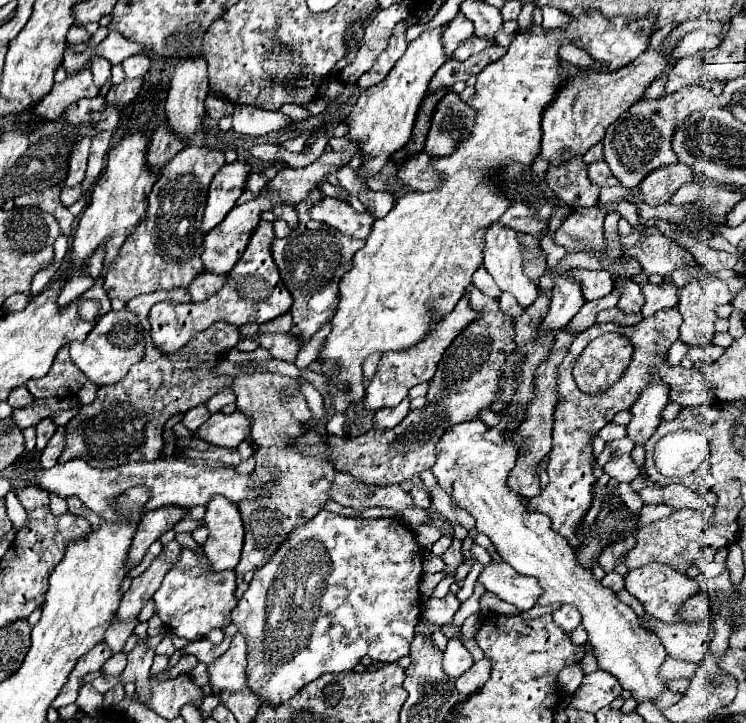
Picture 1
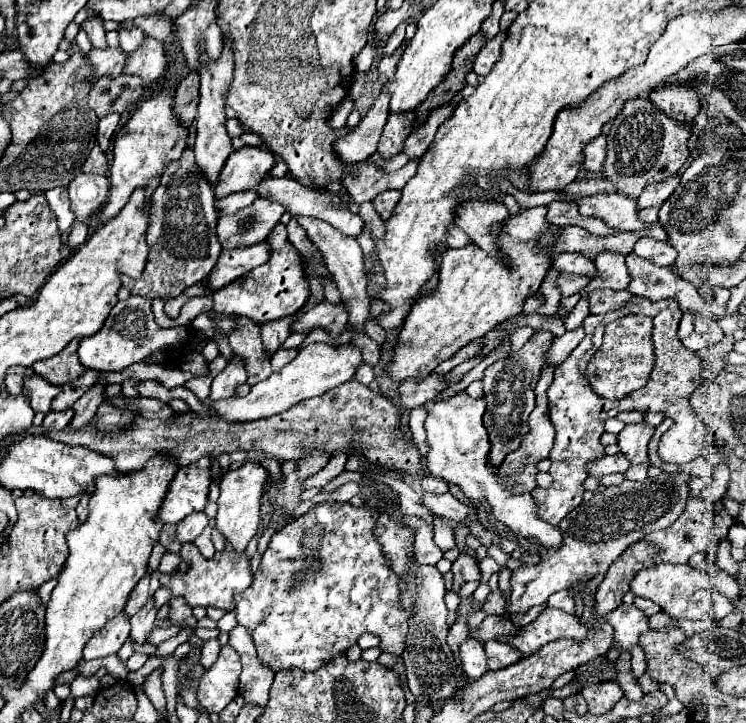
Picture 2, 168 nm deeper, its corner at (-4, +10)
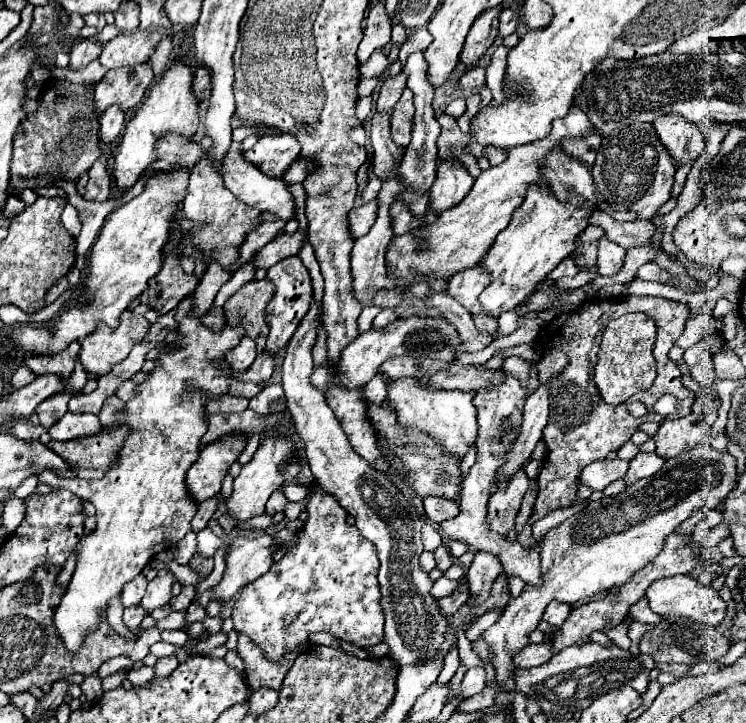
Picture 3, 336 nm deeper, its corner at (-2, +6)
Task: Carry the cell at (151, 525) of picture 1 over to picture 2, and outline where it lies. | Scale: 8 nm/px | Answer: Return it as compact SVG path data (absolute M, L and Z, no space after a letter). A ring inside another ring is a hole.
M203 457L187 467L181 467L173 481L169 483L169 491L159 507L157 523L179 523L187 515L195 511L203 511L207 505L207 493L211 483L211 459Z

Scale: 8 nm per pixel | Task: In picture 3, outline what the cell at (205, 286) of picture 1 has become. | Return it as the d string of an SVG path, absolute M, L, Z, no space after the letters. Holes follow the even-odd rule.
M301 229L295 231L293 235L283 233L283 235L275 237L271 243L267 243L263 249L259 249L259 253L255 255L255 265L269 269L277 261L291 257L291 255L297 255L299 249L303 247L303 243L305 243L305 233Z

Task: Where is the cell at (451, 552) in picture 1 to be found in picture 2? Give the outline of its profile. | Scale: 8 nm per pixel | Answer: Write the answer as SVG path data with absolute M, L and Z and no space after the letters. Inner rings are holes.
M461 551L459 557L453 561L453 575L455 575L455 583L453 583L453 591L457 593L461 583L465 581L477 581L479 579L479 567L475 563L475 559L467 553L467 551Z

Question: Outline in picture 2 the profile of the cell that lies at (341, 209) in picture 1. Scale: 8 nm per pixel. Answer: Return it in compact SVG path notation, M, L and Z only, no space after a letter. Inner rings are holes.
M265 177L257 187L255 191L271 201L277 201L277 203L283 203L287 207L287 211L291 215L305 215L305 217L317 217L317 219L323 219L327 221L329 225L333 225L337 231L341 231L343 235L351 235L351 237L357 237L363 229L363 219L361 215L357 213L351 213L345 203L341 201L341 197L337 197L335 193L313 193L313 189L305 189L301 183L297 183L295 179L287 179L287 177L281 177L281 179L273 179L273 177Z

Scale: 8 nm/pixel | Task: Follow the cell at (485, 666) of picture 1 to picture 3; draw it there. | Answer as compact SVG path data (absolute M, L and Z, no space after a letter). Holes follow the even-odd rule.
M551 641L539 643L539 645L529 645L521 653L515 655L515 665L523 667L523 669L539 667L539 665L545 665L547 661L551 661L553 655L555 653L551 653Z

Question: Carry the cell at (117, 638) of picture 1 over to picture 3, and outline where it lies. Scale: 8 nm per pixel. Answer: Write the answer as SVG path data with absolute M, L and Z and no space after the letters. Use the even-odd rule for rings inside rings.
M141 573L139 577L131 579L131 581L123 587L123 591L121 591L121 601L123 601L123 605L125 605L125 607L139 605L141 599L143 599L143 595L145 595L145 589L147 589L147 579L145 579L145 575Z

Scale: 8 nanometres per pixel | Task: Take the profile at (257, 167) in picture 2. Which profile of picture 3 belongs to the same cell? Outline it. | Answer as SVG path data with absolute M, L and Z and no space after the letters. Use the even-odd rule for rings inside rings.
M289 133L265 135L243 155L253 165L259 165L265 175L281 179L285 169L299 157L299 141Z

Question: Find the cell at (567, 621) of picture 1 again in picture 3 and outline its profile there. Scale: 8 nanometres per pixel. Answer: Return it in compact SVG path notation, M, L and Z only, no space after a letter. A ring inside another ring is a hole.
M551 601L549 607L547 607L547 611L545 611L545 615L543 615L543 619L545 619L549 625L561 627L563 621L567 619L569 611L571 611L571 605L567 605L567 603L559 603L559 601Z

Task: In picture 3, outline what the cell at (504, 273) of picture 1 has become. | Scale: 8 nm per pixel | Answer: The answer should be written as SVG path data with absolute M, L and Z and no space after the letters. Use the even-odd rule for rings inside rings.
M445 159L437 167L437 177L431 187L431 201L435 213L451 209L457 205L471 189L473 177L469 171L455 159Z

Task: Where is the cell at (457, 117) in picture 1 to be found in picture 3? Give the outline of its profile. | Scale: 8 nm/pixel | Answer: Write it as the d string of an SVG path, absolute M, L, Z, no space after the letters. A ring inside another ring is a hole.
M369 171L369 183L367 183L365 191L361 193L361 199L363 199L363 203L367 203L367 201L373 201L373 199L377 197L379 189L381 189L381 179L377 179L377 175L375 175L373 171Z

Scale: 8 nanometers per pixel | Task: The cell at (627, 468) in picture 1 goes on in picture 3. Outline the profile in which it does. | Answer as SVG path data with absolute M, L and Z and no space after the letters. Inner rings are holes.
M613 459L613 461L595 461L591 465L587 465L581 471L579 481L591 489L603 491L607 485L611 485L617 479L623 479L627 473L627 461L621 459Z

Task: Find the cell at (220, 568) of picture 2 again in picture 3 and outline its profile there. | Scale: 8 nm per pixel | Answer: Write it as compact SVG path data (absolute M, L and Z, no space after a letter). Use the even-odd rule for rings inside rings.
M271 535L261 537L237 537L227 553L227 569L217 587L213 587L213 599L229 601L239 589L261 577L269 571L273 563L273 547L275 539Z

